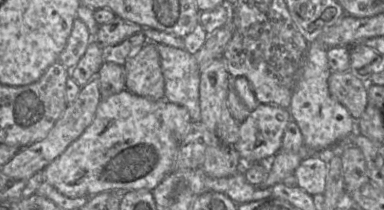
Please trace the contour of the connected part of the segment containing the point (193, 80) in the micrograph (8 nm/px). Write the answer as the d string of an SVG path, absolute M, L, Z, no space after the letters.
M156 44L165 82L164 99L185 107L193 122L201 120L199 68L194 54Z

